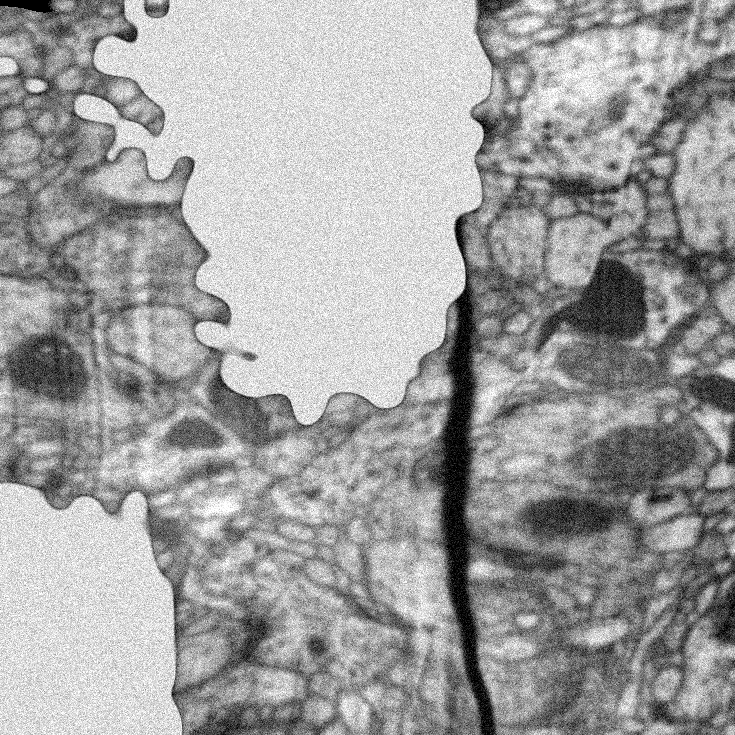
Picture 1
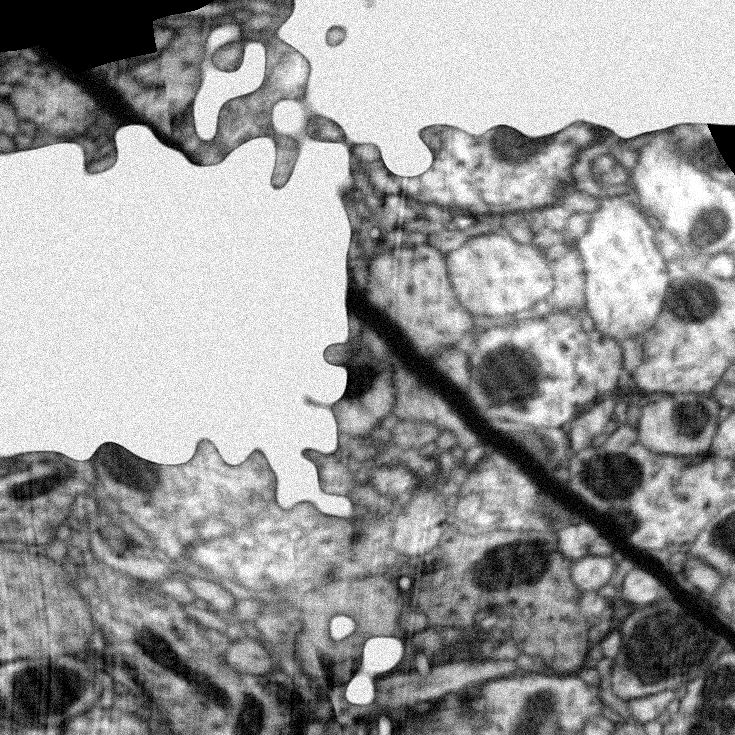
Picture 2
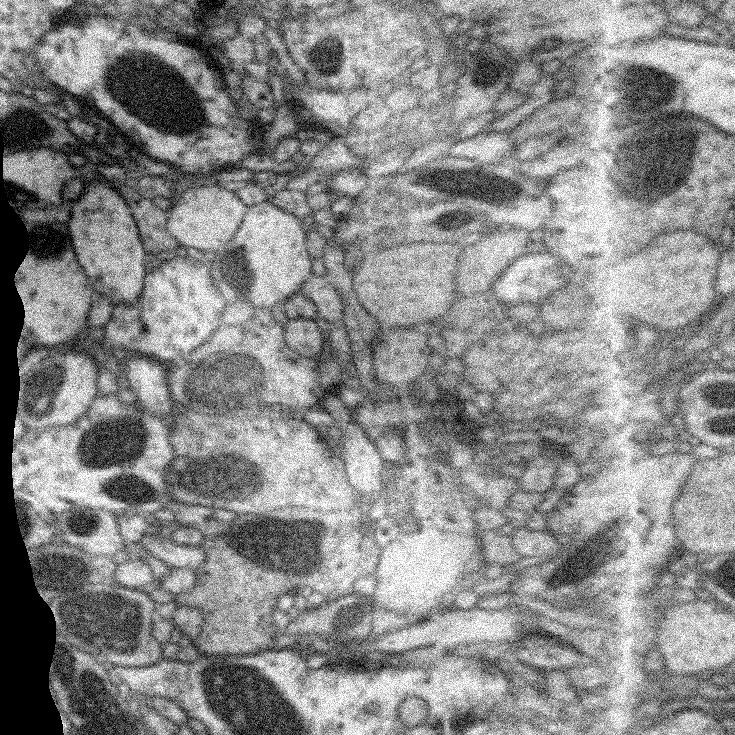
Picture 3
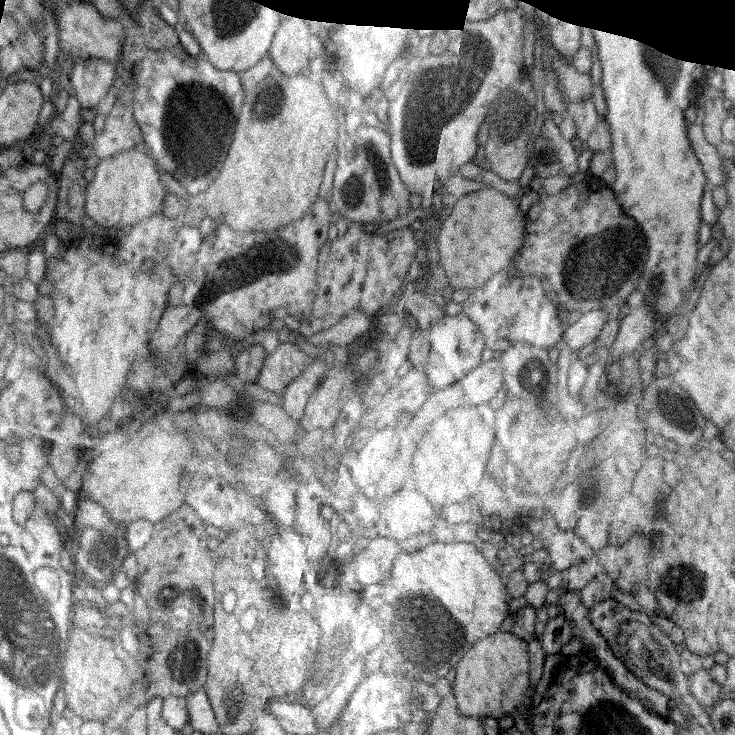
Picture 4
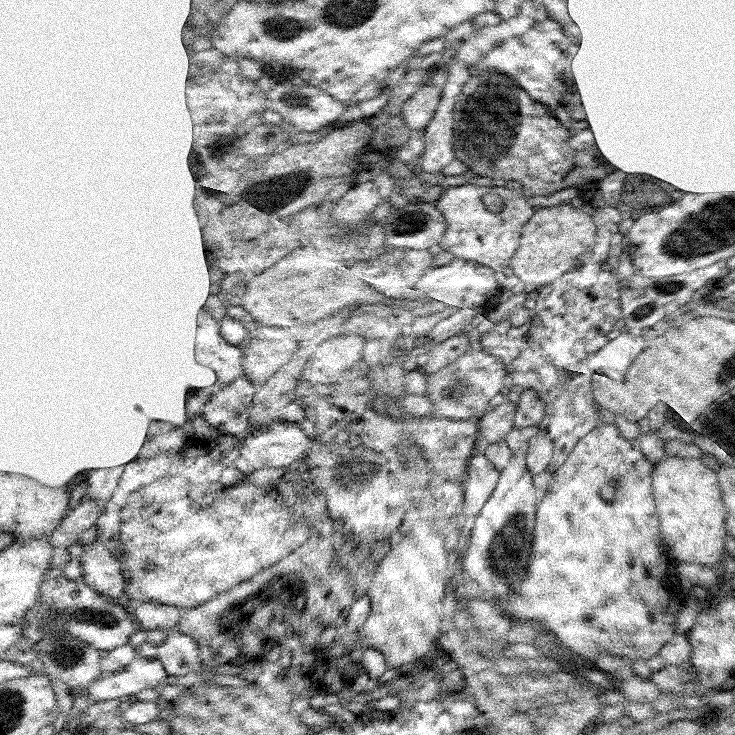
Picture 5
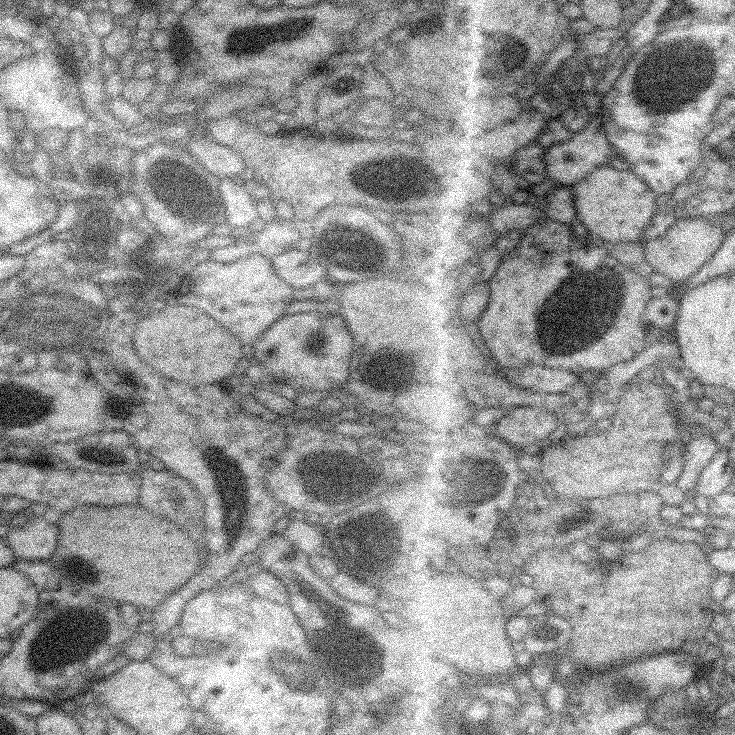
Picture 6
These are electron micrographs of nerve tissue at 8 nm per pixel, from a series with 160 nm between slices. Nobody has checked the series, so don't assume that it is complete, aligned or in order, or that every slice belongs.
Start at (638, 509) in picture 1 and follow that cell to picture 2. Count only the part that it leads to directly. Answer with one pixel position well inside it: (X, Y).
(578, 542)

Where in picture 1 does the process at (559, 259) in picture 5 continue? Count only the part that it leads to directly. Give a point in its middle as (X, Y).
(162, 337)

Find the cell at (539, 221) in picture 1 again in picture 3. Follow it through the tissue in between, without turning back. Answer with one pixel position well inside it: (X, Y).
(265, 258)

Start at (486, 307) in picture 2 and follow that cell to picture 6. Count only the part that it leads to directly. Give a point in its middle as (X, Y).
(616, 206)

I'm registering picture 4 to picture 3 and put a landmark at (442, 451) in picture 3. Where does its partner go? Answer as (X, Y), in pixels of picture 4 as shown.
(295, 454)

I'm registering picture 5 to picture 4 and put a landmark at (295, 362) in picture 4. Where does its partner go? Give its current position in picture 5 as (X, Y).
(485, 384)

